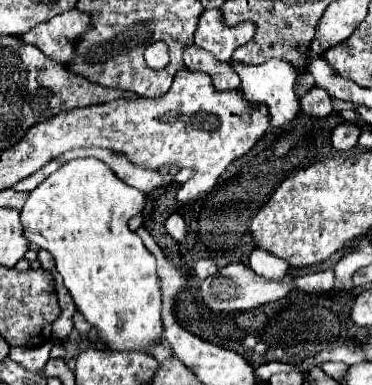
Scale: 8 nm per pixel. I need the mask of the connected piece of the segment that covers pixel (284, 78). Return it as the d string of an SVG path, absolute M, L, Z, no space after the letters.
M273 58L269 62L263 62L259 66L245 66L243 62L231 60L233 70L239 74L241 78L241 90L245 94L245 98L251 104L267 104L269 106L269 114L271 114L271 126L279 128L285 122L293 120L299 112L299 98L293 92L293 84L299 76L299 66L293 66L291 62Z

